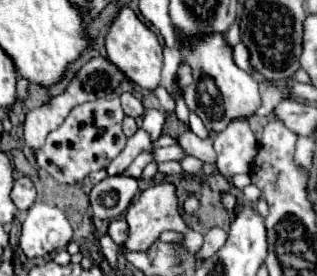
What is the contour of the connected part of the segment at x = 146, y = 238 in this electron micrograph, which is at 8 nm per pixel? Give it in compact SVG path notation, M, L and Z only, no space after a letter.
M164 181L160 185L148 185L128 207L126 211L126 221L128 221L128 239L124 243L124 249L128 251L146 251L162 231L180 231L186 235L186 245L192 253L196 253L202 245L202 233L192 231L186 227L180 211L178 211L178 197L176 197L176 187L170 181Z

